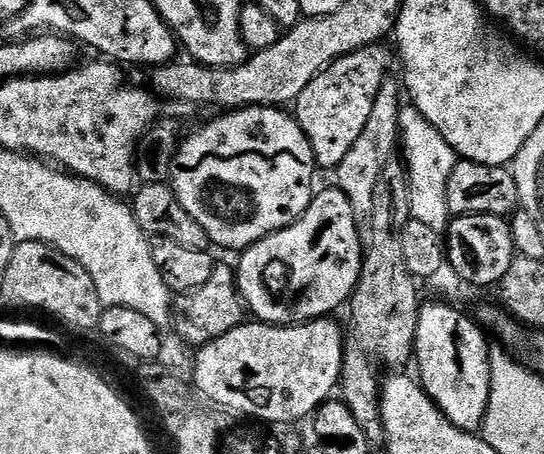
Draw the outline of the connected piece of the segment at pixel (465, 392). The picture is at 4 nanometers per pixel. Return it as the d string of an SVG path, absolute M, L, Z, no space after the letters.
M421 305L414 347L414 366L420 369L418 381L425 394L450 425L467 432L479 431L484 425L494 365L488 359L485 331L472 322L452 306Z

